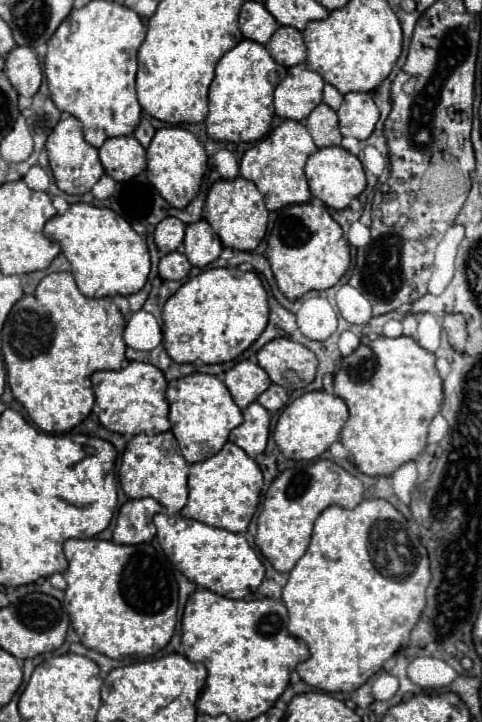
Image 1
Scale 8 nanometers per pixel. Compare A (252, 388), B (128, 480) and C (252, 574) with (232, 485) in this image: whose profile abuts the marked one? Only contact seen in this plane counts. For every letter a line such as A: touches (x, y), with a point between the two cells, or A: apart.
A: apart
B: touches (188, 489)
C: touches (211, 525)

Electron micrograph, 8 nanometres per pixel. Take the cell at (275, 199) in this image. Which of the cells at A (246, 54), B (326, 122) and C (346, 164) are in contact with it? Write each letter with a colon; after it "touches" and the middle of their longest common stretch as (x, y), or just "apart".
A: touches (262, 137)
B: touches (310, 135)
C: touches (305, 174)

